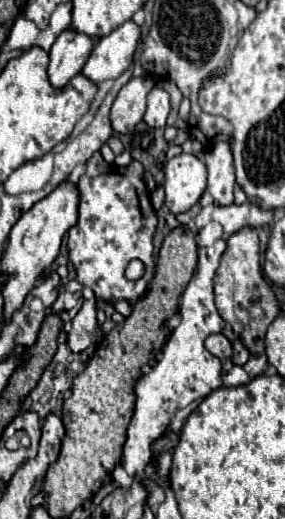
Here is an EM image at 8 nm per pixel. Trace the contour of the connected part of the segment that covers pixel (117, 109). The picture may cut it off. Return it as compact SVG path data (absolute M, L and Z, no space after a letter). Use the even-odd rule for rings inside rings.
M133 77L117 95L111 107L111 127L113 133L125 135L135 129L135 125L143 119L147 93L155 87L151 77Z

